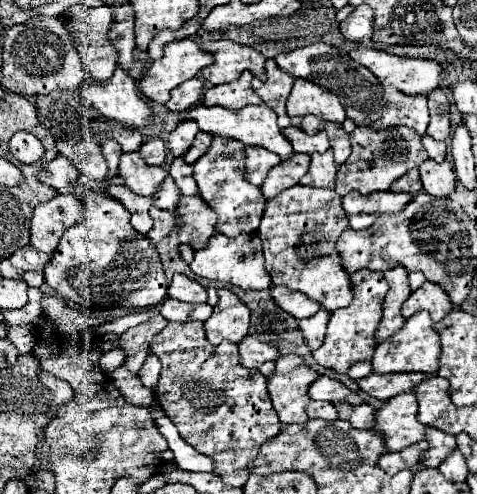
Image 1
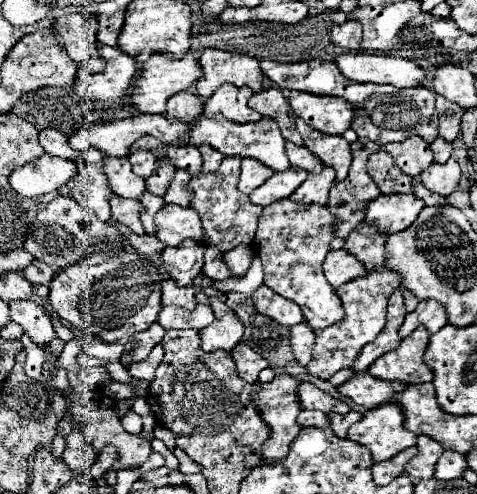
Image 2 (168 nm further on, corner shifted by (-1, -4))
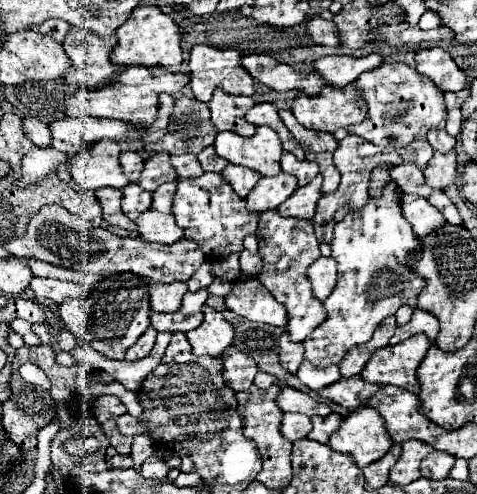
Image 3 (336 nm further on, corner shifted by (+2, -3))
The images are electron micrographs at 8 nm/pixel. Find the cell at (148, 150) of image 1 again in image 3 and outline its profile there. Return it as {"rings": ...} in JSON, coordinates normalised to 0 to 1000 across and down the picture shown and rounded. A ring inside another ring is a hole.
{"rings":[[[260,308],[260,312],[252,312],[252,336],[273,368],[289,368],[294,348],[302,340],[302,324],[285,308]]]}

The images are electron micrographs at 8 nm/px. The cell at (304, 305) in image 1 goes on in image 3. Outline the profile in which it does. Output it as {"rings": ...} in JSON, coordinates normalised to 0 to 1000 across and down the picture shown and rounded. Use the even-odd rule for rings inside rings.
{"rings":[[[537,563],[499,567],[486,579],[486,591],[470,603],[474,628],[486,628],[528,652],[553,652],[566,660],[600,660],[600,628],[587,619],[553,575]]]}

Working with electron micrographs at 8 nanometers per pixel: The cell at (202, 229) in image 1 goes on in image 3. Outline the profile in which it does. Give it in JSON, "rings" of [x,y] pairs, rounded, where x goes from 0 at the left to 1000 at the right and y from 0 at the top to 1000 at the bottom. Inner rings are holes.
{"rings":[[[306,425],[285,445],[289,474],[306,490],[331,490],[331,494],[365,494],[382,482],[377,457],[365,449],[361,433],[335,433],[323,425]]]}

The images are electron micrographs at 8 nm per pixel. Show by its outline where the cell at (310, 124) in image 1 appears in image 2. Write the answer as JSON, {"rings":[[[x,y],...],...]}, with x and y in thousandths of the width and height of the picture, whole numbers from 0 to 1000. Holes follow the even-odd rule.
{"rings":[[[623,241],[618,257],[635,273],[639,298],[652,310],[660,310],[681,334],[702,338],[706,366],[719,366],[727,358],[727,346],[732,346],[732,334],[736,334],[736,322],[740,322],[732,289],[711,273],[681,273],[681,269],[660,265],[635,241]]]}

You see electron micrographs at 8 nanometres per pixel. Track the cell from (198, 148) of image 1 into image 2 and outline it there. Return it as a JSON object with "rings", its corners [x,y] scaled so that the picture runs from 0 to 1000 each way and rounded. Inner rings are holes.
{"rings":[[[421,294],[417,306],[421,306],[421,314],[426,314],[426,338],[421,338],[426,350],[442,350],[442,346],[451,346],[451,342],[459,338],[459,330],[468,326],[468,314],[463,314],[459,306],[451,306],[447,298]]]}

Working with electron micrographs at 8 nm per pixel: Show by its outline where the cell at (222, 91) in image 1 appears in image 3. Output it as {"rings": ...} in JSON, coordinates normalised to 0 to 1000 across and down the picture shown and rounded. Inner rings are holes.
{"rings":[[[453,182],[436,215],[444,227],[444,247],[461,267],[478,263],[512,279],[524,279],[537,267],[537,259],[520,255],[512,239],[516,223],[532,215],[532,202],[524,194],[478,194],[465,182]]]}

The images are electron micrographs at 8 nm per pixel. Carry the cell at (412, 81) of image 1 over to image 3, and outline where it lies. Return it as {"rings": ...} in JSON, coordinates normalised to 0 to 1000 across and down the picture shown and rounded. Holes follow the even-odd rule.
{"rings":[[[776,109],[763,117],[742,113],[679,113],[658,126],[658,146],[679,162],[683,174],[721,178],[738,170],[759,146],[780,142],[801,130],[797,109]]]}

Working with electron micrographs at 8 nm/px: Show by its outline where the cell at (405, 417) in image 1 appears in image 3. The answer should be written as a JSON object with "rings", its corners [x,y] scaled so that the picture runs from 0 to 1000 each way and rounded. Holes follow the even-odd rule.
{"rings":[[[759,822],[717,850],[713,866],[692,883],[688,903],[704,915],[734,919],[746,943],[763,947],[776,935],[788,935],[788,927],[801,927],[822,903],[822,891],[805,870],[797,838],[776,822]]]}

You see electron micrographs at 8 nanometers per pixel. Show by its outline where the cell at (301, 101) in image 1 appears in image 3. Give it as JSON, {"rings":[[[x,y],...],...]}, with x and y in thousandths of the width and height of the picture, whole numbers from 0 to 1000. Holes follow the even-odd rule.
{"rings":[[[730,170],[725,178],[683,174],[671,182],[667,194],[629,190],[625,198],[616,198],[612,227],[633,255],[642,255],[650,263],[675,263],[675,267],[700,271],[709,259],[730,259],[730,255],[755,251],[771,231],[771,211],[767,211],[763,194],[746,182],[746,170]]]}

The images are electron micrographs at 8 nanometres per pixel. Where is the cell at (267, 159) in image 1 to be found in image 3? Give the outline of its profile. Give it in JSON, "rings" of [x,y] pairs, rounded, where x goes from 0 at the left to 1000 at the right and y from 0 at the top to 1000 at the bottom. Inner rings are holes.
{"rings":[[[478,332],[465,348],[465,360],[474,372],[482,372],[507,401],[516,401],[516,393],[537,377],[537,368],[549,360],[537,348],[495,336],[495,332]]]}

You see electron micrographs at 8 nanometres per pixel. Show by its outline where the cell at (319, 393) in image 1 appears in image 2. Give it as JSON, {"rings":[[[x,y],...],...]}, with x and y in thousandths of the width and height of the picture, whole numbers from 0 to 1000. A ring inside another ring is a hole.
{"rings":[[[631,775],[623,791],[627,791],[627,812],[631,812],[635,828],[669,828],[681,836],[694,836],[694,832],[698,836],[732,836],[736,832],[736,824],[723,812],[694,804],[690,796],[673,791],[656,775]]]}

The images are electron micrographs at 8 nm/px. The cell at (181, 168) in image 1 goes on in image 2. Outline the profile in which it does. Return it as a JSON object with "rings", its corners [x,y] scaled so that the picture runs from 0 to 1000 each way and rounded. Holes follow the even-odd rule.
{"rings":[[[371,342],[363,366],[350,383],[350,395],[342,399],[346,411],[367,411],[367,415],[379,415],[379,419],[396,419],[400,415],[400,395],[405,395],[405,387],[392,379],[396,362],[400,362],[396,346]]]}

